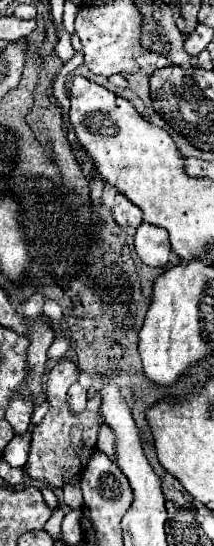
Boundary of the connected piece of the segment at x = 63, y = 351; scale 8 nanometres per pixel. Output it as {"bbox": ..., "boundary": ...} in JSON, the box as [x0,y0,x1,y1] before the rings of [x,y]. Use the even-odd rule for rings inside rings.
{"bbox":[49,333,71,361],"boundary":[[[59,333],[59,335],[55,335],[53,345],[49,347],[49,357],[51,357],[51,359],[55,359],[55,361],[59,361],[59,359],[63,359],[63,357],[67,355],[69,347],[71,347],[69,339],[67,339],[63,333]]]}

